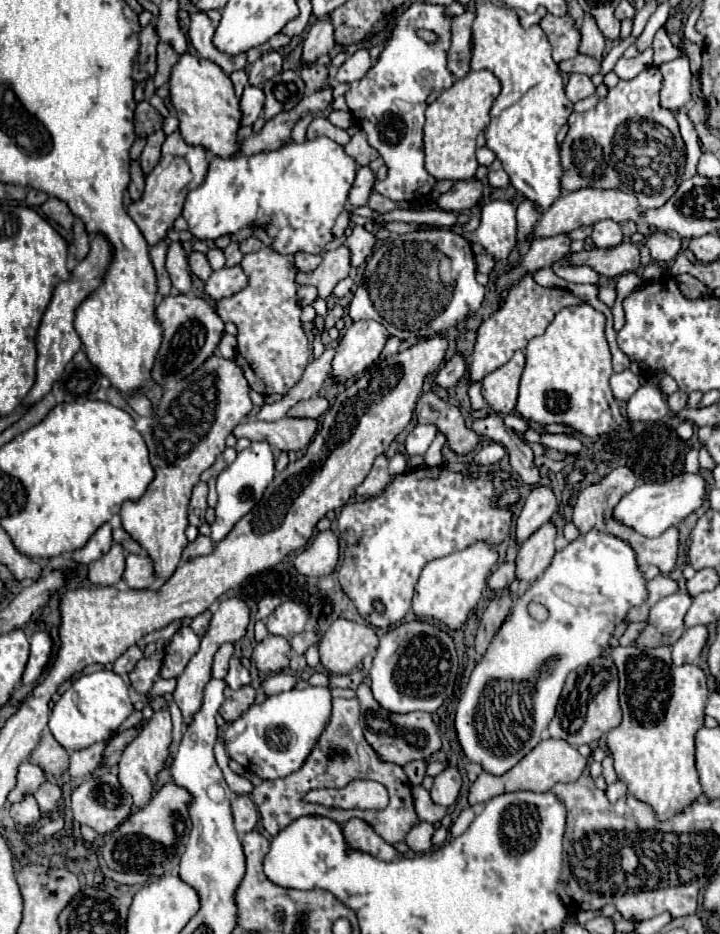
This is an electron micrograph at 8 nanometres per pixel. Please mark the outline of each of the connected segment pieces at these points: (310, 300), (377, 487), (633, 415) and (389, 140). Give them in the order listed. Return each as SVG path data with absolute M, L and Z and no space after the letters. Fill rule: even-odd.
M299 287L297 289L297 303L299 303L299 307L313 305L315 299L317 299L317 289L313 289L313 287Z
M379 455L369 471L369 475L365 477L365 481L357 487L357 495L363 499L369 497L377 497L383 493L383 489L387 487L387 483L391 481L391 475L387 473L387 457Z
M641 385L627 403L629 421L661 421L669 415L669 407L655 385Z
M413 3L393 29L393 37L383 49L375 67L367 71L363 79L351 85L345 93L353 119L363 127L369 137L369 145L379 151L387 167L387 179L375 181L375 191L383 197L399 201L417 201L427 197L437 179L425 171L423 155L423 125L427 105L439 97L443 89L453 85L453 75L447 71L447 47L451 17L445 15L445 7L429 7L427 3ZM419 29L431 29L437 35L435 43L425 43L417 37Z

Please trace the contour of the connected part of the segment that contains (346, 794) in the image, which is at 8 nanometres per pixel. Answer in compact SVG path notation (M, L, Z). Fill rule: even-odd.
M353 781L343 789L317 789L311 791L305 801L319 803L325 807L337 809L371 809L379 811L385 809L389 803L387 789L377 781Z

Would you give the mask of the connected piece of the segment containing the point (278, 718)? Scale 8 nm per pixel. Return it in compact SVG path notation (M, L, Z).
M305 687L305 689L291 689L277 693L273 697L267 697L259 705L251 705L249 711L245 711L237 721L233 721L225 731L225 747L229 753L229 759L243 765L247 771L259 775L261 779L279 779L287 777L289 773L301 769L305 763L305 757L311 753L317 737L325 729L331 715L331 693L327 687Z

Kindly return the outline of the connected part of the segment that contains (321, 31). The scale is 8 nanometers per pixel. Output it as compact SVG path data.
M329 17L319 19L313 23L307 31L307 37L303 41L303 55L301 65L315 65L321 55L327 55L329 49L335 45L333 41L333 27Z

